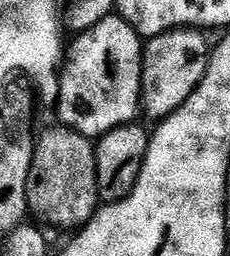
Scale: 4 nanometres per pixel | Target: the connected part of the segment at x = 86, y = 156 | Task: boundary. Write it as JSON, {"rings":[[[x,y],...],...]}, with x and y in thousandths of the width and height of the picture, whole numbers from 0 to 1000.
{"rings":[[[230,496],[148,547],[139,664],[122,664],[113,805],[126,840],[152,844],[143,855],[204,895],[352,898],[435,809],[417,727],[417,563],[396,535],[309,500]]]}

